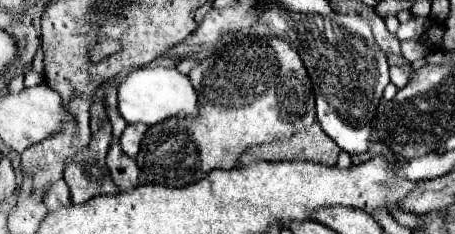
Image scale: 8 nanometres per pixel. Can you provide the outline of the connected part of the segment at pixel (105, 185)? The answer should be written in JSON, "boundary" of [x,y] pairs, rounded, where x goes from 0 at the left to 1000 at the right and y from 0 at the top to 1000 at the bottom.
{"boundary":[[[231,521],[226,547],[200,581],[191,632],[174,641],[169,667],[160,667],[160,684],[147,701],[143,778],[152,786],[160,872],[182,872],[222,829],[262,821],[231,701],[244,581],[244,530]]]}

